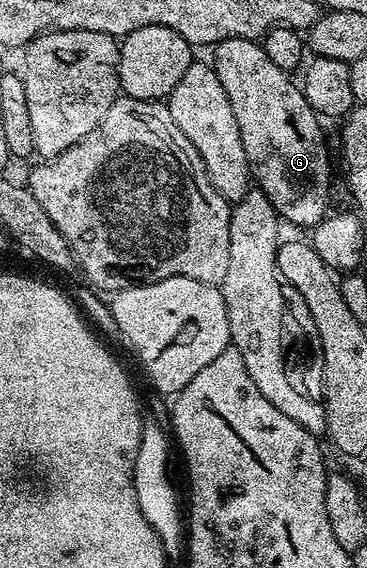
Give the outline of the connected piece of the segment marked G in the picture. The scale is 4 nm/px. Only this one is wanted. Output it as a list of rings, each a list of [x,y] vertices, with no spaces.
[[[226,38],[215,45],[214,52],[218,82],[222,82],[226,98],[230,98],[230,110],[234,110],[242,134],[242,146],[246,150],[248,170],[255,187],[270,198],[270,206],[274,206],[281,221],[288,223],[289,220],[305,230],[317,227],[328,212],[328,199],[332,196],[332,164],[328,161],[328,148],[320,129],[321,117],[308,105],[303,91],[292,85],[293,77],[270,62],[270,54],[266,54],[263,43],[246,38]]]

